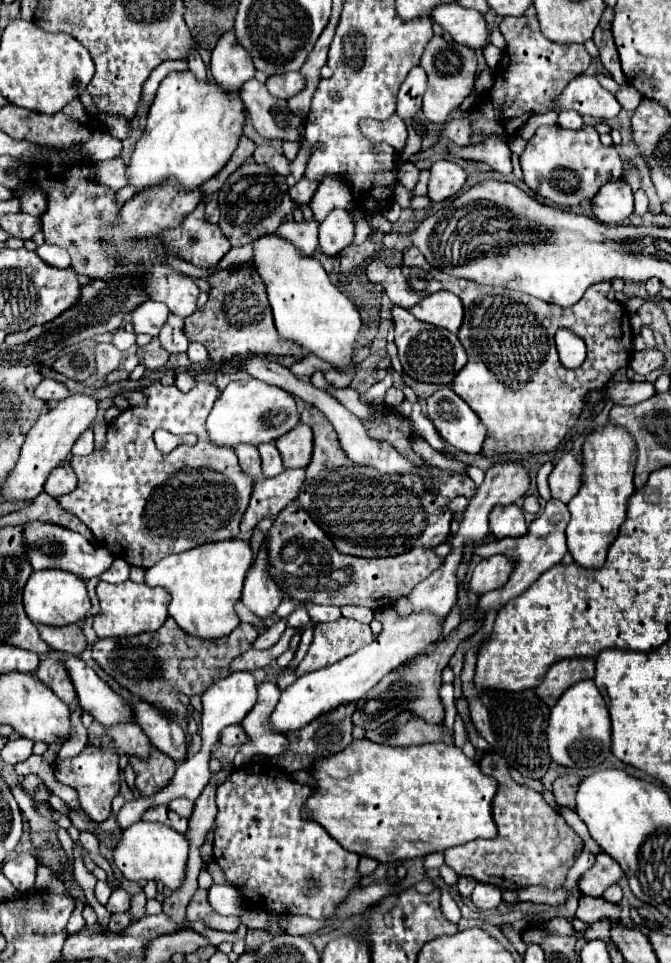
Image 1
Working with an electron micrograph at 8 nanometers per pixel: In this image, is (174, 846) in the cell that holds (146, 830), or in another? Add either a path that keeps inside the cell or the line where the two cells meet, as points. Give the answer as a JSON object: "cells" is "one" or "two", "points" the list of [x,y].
{"cells":"one","points":[[157,848]]}

